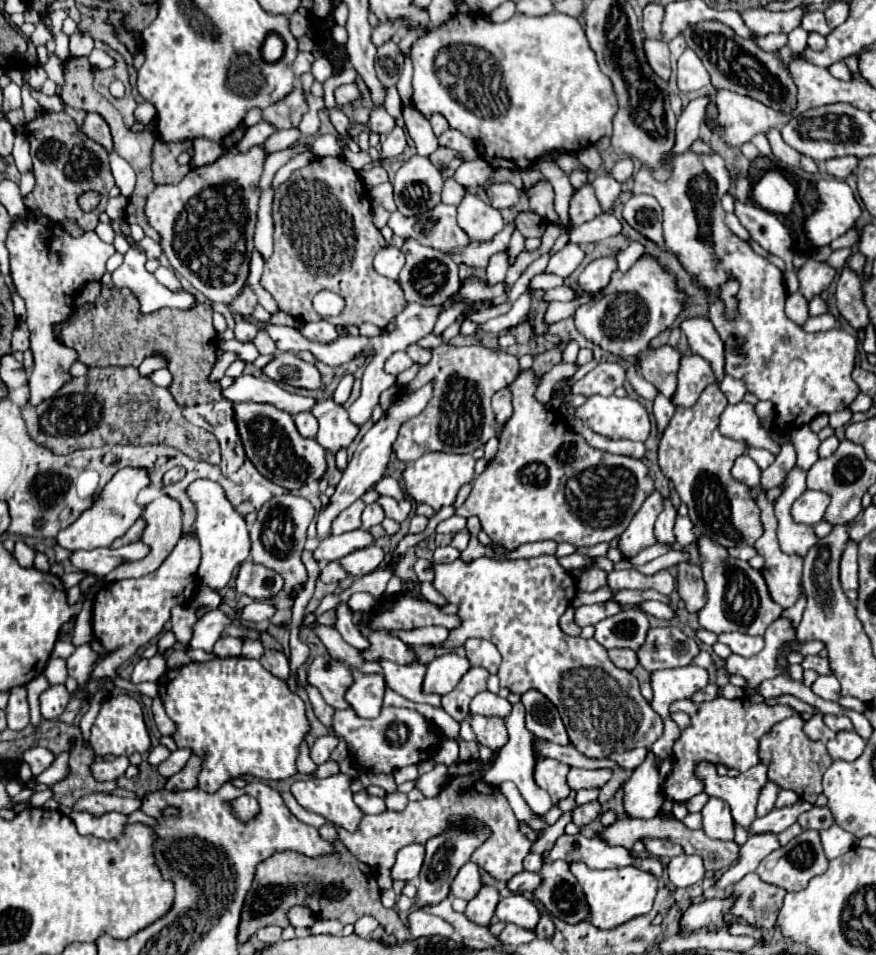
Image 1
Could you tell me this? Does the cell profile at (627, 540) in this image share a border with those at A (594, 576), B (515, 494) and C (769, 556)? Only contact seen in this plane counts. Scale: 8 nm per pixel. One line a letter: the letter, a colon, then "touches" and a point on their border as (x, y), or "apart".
A: apart
B: touches (637, 512)
C: apart

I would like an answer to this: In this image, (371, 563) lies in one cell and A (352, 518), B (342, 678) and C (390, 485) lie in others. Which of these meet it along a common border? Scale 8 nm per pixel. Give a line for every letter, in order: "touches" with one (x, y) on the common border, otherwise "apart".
A: apart
B: apart
C: apart

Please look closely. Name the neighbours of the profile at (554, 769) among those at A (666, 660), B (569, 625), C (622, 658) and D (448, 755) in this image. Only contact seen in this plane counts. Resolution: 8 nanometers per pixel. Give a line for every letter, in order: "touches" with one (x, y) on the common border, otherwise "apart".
A: apart
B: apart
C: apart
D: apart

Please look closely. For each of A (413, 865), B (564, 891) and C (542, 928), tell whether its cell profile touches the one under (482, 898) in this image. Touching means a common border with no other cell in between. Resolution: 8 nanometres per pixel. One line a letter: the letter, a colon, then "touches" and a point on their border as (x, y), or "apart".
A: apart
B: apart
C: apart

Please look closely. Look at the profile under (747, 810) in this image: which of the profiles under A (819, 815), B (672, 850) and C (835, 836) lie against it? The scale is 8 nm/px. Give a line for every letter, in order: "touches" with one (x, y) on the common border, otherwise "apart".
A: apart
B: apart
C: apart

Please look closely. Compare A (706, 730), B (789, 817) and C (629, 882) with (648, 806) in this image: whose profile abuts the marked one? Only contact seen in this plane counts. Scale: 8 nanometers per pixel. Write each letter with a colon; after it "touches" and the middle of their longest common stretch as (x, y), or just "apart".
A: touches (661, 790)
B: apart
C: apart

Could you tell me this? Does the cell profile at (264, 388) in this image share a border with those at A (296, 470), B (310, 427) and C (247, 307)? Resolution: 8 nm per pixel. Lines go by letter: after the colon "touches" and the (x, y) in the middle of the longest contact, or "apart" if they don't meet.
A: touches (267, 403)
B: touches (301, 411)
C: apart

